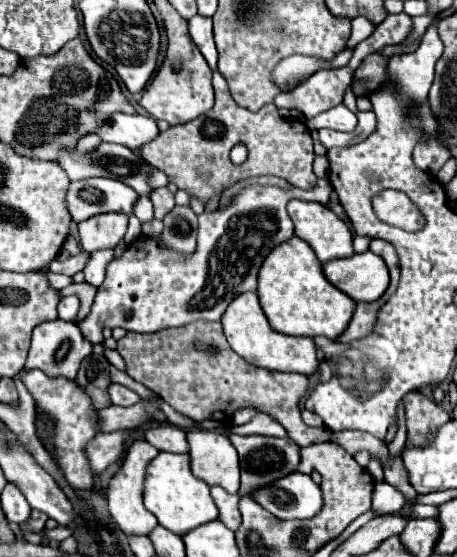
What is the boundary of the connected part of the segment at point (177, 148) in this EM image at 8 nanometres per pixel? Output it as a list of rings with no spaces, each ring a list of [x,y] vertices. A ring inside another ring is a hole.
[[[213,72],[213,88],[215,106],[207,114],[191,122],[171,126],[169,130],[161,132],[157,140],[141,146],[141,156],[153,168],[161,170],[169,182],[203,204],[237,182],[253,176],[279,176],[303,190],[317,186],[317,176],[313,172],[313,138],[311,130],[307,130],[301,120],[283,118],[275,104],[267,104],[255,114],[247,108],[241,108],[231,98],[227,82],[219,72]],[[237,142],[243,142],[249,148],[249,158],[241,166],[235,166],[229,160],[229,152]]]

